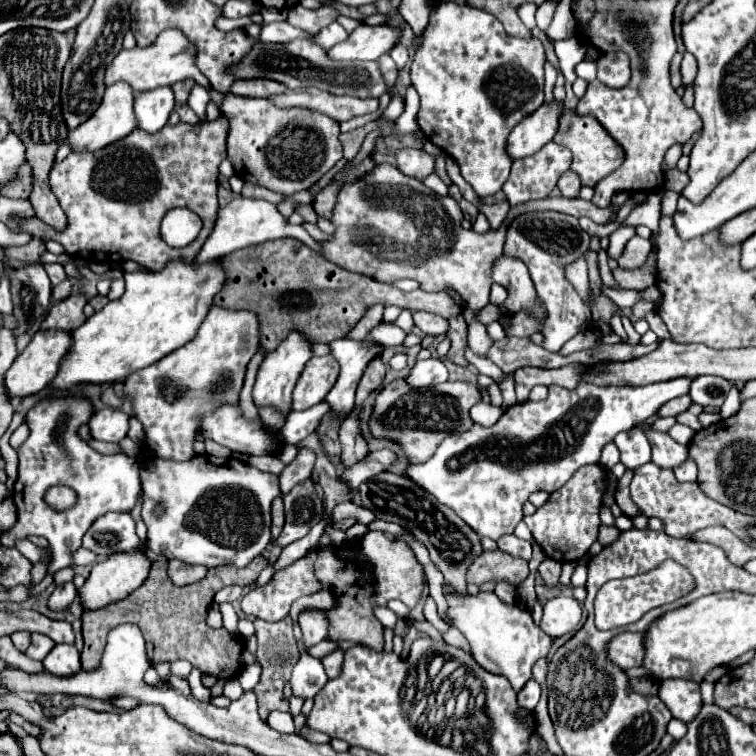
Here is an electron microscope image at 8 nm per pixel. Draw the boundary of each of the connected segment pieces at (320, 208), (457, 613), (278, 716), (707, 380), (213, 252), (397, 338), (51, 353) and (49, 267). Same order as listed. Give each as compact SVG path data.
M328 184L324 190L320 190L318 202L314 202L314 208L316 208L316 212L318 212L320 216L330 218L330 212L332 212L332 208L334 208L338 190L340 190L340 186L334 186L334 184Z
M480 592L476 596L466 596L466 598L458 598L458 596L446 596L448 598L448 614L452 618L452 624L466 636L466 640L470 642L474 660L488 672L494 672L498 676L506 676L512 684L512 688L518 692L526 686L526 682L532 678L532 666L538 658L544 658L550 652L552 646L552 638L546 636L532 620L532 614L514 606L506 606L504 602L500 602L500 598L494 592Z
M270 712L266 722L270 728L274 728L278 732L286 732L286 734L294 732L294 722L292 722L292 716L288 712Z
M698 376L692 380L690 398L704 408L720 408L730 388L732 388L732 382L720 376Z
M236 196L228 206L220 208L218 210L218 220L214 224L214 230L212 234L206 238L204 246L200 248L200 252L196 254L194 262L196 264L204 264L204 262L210 262L210 260L218 260L234 250L242 250L242 248L248 248L248 246L256 246L256 244L262 244L266 240L276 240L276 238L284 238L284 236L290 236L290 238L298 238L300 242L308 244L310 248L314 248L316 252L322 254L318 242L302 228L302 226L290 226L286 222L286 218L276 210L274 204L266 202L266 200L252 200L252 198L244 198L244 196Z
M380 322L378 326L374 326L374 328L370 330L368 336L370 336L372 340L376 340L376 342L382 342L384 346L400 346L408 334L402 332L402 328L398 328L396 324Z
M64 330L36 332L32 342L22 350L22 354L16 356L16 360L12 362L12 366L8 368L8 372L4 376L4 386L6 386L8 398L10 400L26 398L30 394L40 392L42 388L46 388L52 382L52 378L56 376L58 362L68 352L68 348L70 348L70 334L68 332L64 332Z
M44 264L44 268L46 268L48 276L50 276L52 286L56 286L56 284L60 284L62 280L66 280L66 278L68 278L68 276L66 276L66 272L64 272L64 268L62 268L62 264Z

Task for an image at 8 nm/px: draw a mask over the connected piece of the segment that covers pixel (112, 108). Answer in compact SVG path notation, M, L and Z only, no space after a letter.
M118 82L118 84L108 86L104 92L104 98L102 98L102 104L94 112L94 116L90 116L90 120L86 120L84 124L80 124L72 132L68 132L66 144L72 148L72 152L96 152L108 144L122 140L124 136L128 136L136 128L132 104L134 104L134 94L126 82Z

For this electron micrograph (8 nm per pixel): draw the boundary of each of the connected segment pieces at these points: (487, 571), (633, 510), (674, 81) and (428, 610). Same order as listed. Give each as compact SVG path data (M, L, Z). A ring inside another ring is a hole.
M486 550L482 552L468 568L466 582L468 584L484 584L484 582L510 582L518 588L526 580L526 562L516 560L502 550Z
M626 470L624 476L618 480L618 490L616 490L616 504L630 518L642 514L642 510L630 498L630 480L632 480L632 476L634 476L634 470Z
M678 52L678 54L674 56L674 60L671 61L670 65L671 84L674 88L682 86L682 76L680 76L680 60L682 60L682 54Z
M426 598L424 616L426 616L426 620L428 620L430 624L436 626L436 630L440 630L440 632L446 632L446 630L448 630L448 624L438 616L438 612L436 612L436 602L434 602L432 598Z

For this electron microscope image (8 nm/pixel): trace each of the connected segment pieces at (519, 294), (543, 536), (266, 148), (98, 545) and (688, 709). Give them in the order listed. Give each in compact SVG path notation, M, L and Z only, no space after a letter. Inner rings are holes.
M502 254L498 260L494 260L492 280L496 284L506 286L510 292L506 302L500 306L502 314L514 314L522 308L530 308L530 310L534 310L534 314L538 318L544 316L544 308L538 302L528 268L526 268L526 264L522 264L522 260L514 260L514 258Z
M590 464L580 468L572 478L570 484L564 484L558 492L552 492L548 502L536 510L536 514L526 516L524 522L528 524L534 540L542 546L548 558L558 562L578 562L590 550L590 546L598 538L600 528L600 508L602 496L608 488L608 472L600 464Z
M226 94L220 110L230 118L228 158L236 176L244 182L270 188L280 194L308 190L318 182L340 158L338 122L326 114L306 108L276 108L262 98L246 98Z
M108 512L100 516L82 538L82 546L96 556L112 556L116 552L130 552L140 546L136 524L130 514Z
M684 678L662 680L658 688L658 698L666 704L672 716L682 722L694 720L702 706L700 684L692 680L684 680Z

